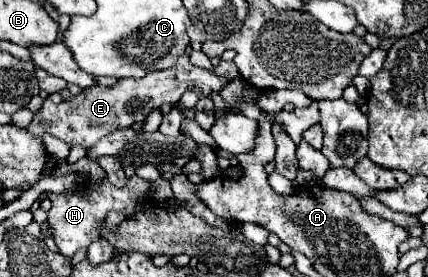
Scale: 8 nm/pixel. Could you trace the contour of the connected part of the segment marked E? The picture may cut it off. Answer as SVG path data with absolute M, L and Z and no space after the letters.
M182 54L172 68L166 68L160 72L148 72L148 76L144 78L122 78L110 88L94 86L88 90L82 90L78 96L72 96L68 88L64 88L62 92L50 94L44 100L44 106L40 108L40 112L34 114L32 122L28 124L28 132L38 138L42 138L44 132L50 132L56 138L68 142L70 146L80 144L84 148L92 148L102 136L108 136L114 130L140 124L146 118L148 110L160 108L164 104L176 104L180 96L192 86L202 88L204 96L210 96L212 90L218 92L226 84L228 82L224 78L212 74L210 70L192 66L190 56Z

